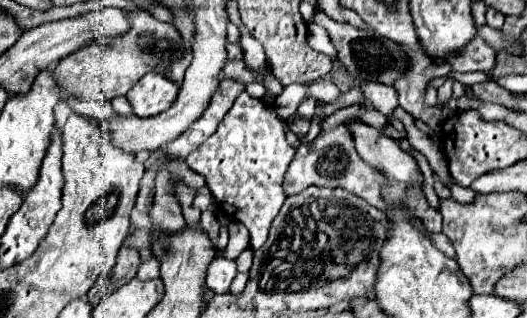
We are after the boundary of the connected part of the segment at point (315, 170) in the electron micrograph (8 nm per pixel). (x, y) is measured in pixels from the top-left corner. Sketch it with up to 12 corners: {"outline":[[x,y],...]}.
{"outline":[[349,127],[297,149],[287,195],[309,185],[343,187],[388,208],[381,177],[361,161]]}

